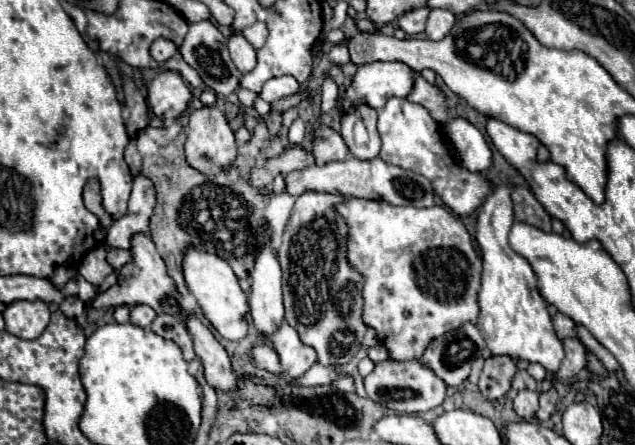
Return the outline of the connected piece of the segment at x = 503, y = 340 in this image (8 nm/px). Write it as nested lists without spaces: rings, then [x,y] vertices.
[[[500,184],[496,186],[494,194],[482,204],[476,222],[476,242],[482,258],[478,290],[480,316],[476,326],[482,332],[492,356],[506,354],[510,358],[516,356],[528,362],[538,362],[550,374],[554,374],[564,360],[564,348],[554,334],[548,306],[536,290],[536,276],[532,266],[508,244],[508,232],[512,222],[514,212],[510,200],[510,184]]]

